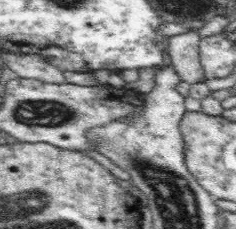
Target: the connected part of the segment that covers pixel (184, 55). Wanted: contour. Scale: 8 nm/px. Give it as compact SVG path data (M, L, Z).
M199 30L189 31L187 36L173 35L167 39L166 53L170 55L170 63L174 66L174 69L179 72L183 81L186 83L204 83L207 79L205 76L204 68L201 67L201 61L199 58L199 45L200 45L200 33Z

